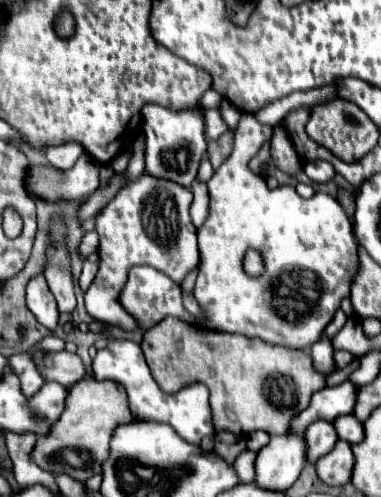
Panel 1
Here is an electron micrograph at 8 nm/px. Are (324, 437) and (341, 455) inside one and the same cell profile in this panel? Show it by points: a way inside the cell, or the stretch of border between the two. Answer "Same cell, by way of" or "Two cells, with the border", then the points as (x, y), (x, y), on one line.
Two cells, with the border (315, 464), (321, 457), (323, 457), (323, 455), (327, 455), (329, 451), (333, 450), (333, 447), (335, 446), (335, 443), (337, 443), (338, 440)

